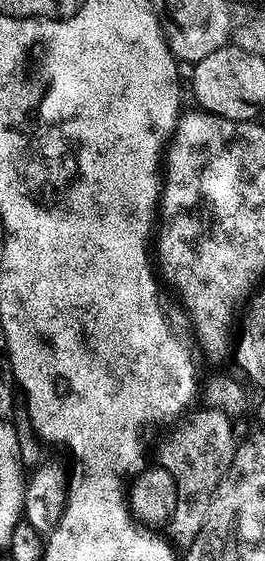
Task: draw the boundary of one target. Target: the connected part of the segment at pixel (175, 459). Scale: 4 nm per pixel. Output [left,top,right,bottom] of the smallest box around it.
[162,408,240,535]

